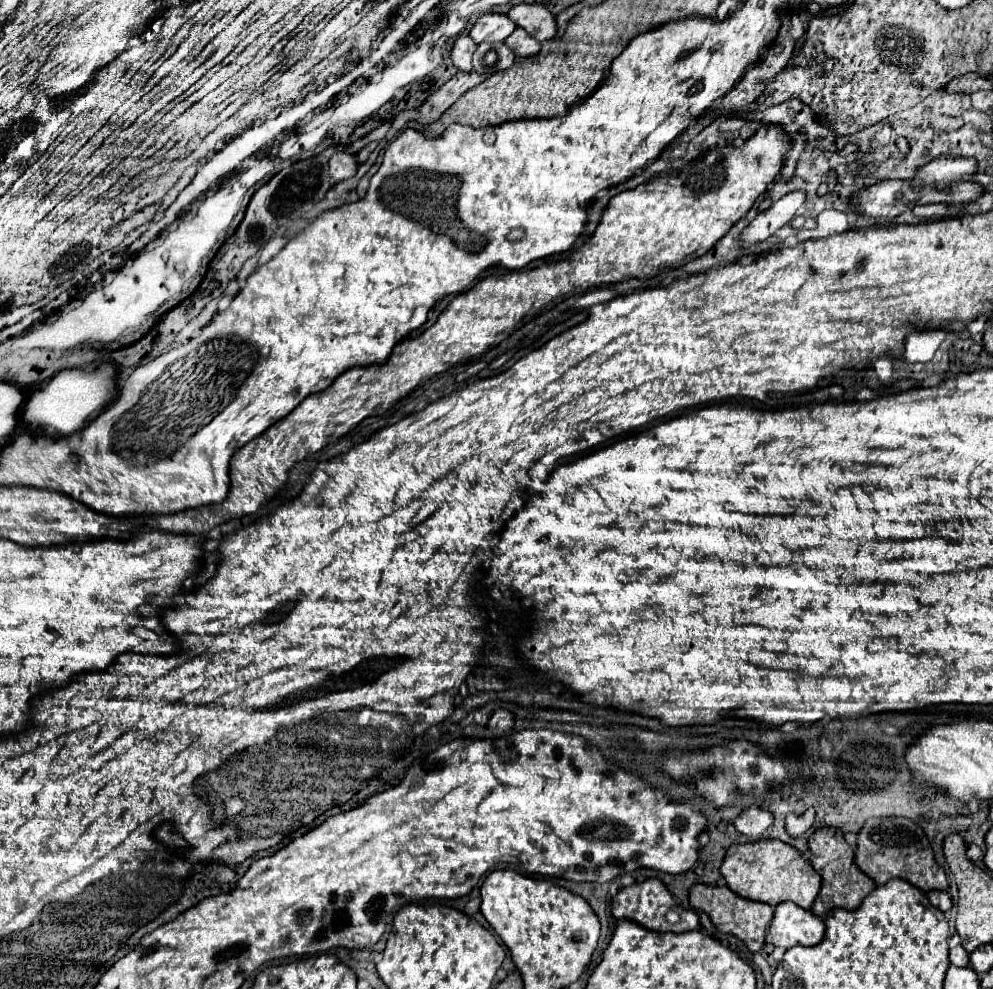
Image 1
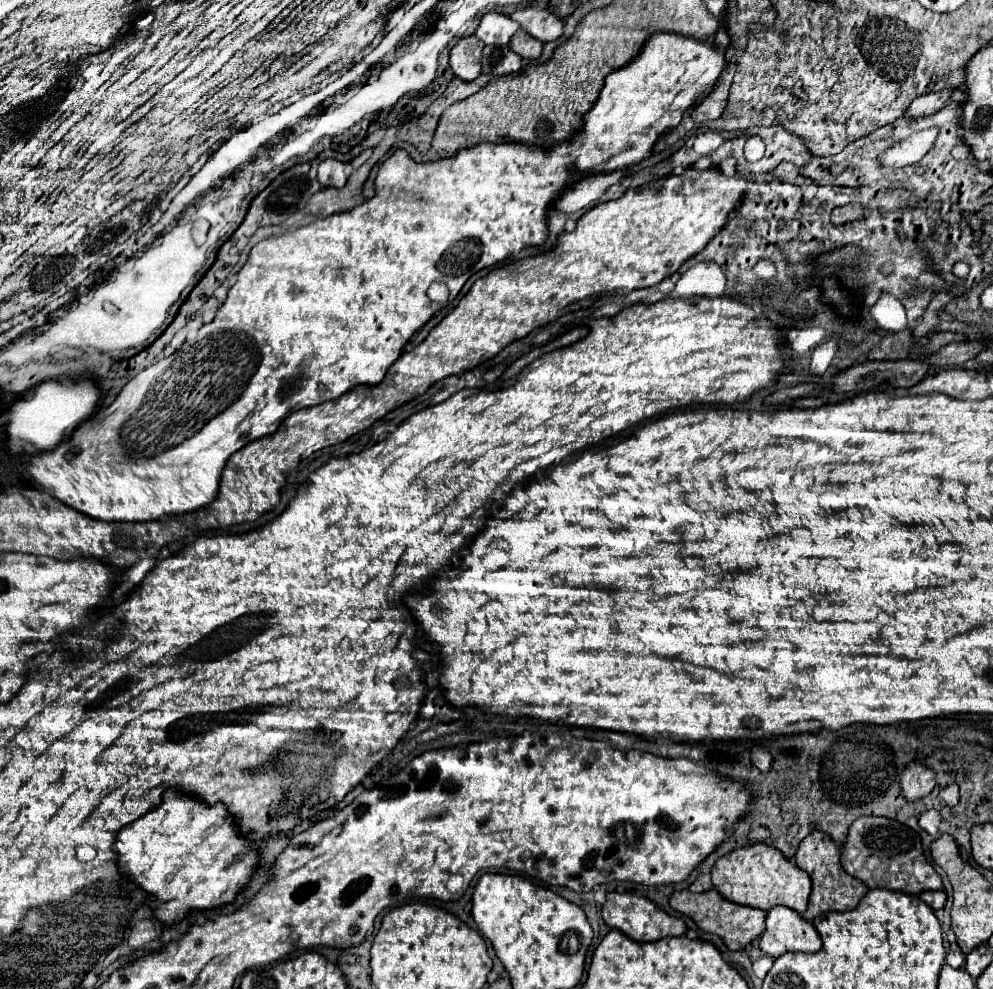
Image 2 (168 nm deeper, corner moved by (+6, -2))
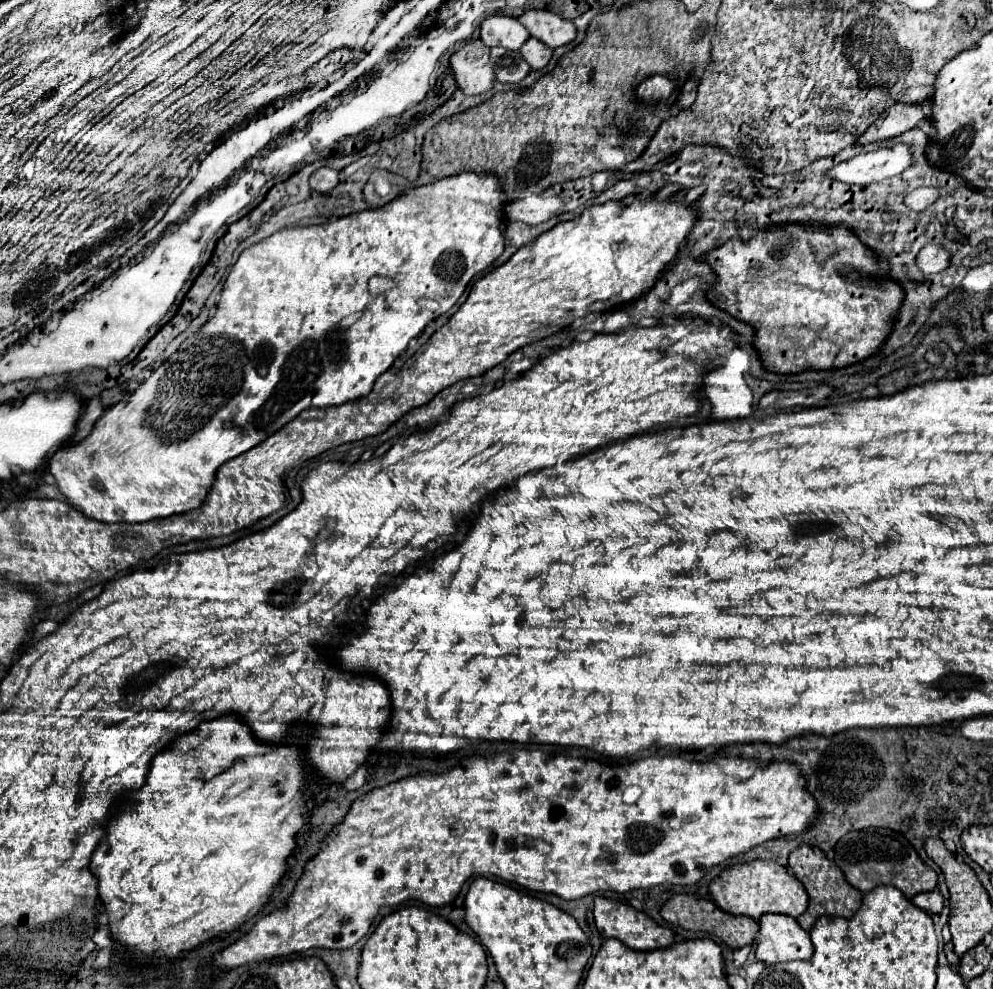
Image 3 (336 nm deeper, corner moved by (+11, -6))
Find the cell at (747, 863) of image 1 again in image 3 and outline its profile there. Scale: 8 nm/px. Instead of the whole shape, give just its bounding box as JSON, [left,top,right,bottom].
[709,859,807,919]

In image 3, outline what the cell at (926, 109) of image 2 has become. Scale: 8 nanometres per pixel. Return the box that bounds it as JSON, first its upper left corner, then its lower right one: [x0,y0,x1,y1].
[857,103,925,145]

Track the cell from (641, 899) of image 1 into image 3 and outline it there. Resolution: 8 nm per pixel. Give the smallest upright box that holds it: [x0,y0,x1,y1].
[595,897,673,951]

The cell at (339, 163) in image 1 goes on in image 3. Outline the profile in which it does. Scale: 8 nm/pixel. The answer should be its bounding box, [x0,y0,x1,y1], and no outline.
[311,167,339,193]

